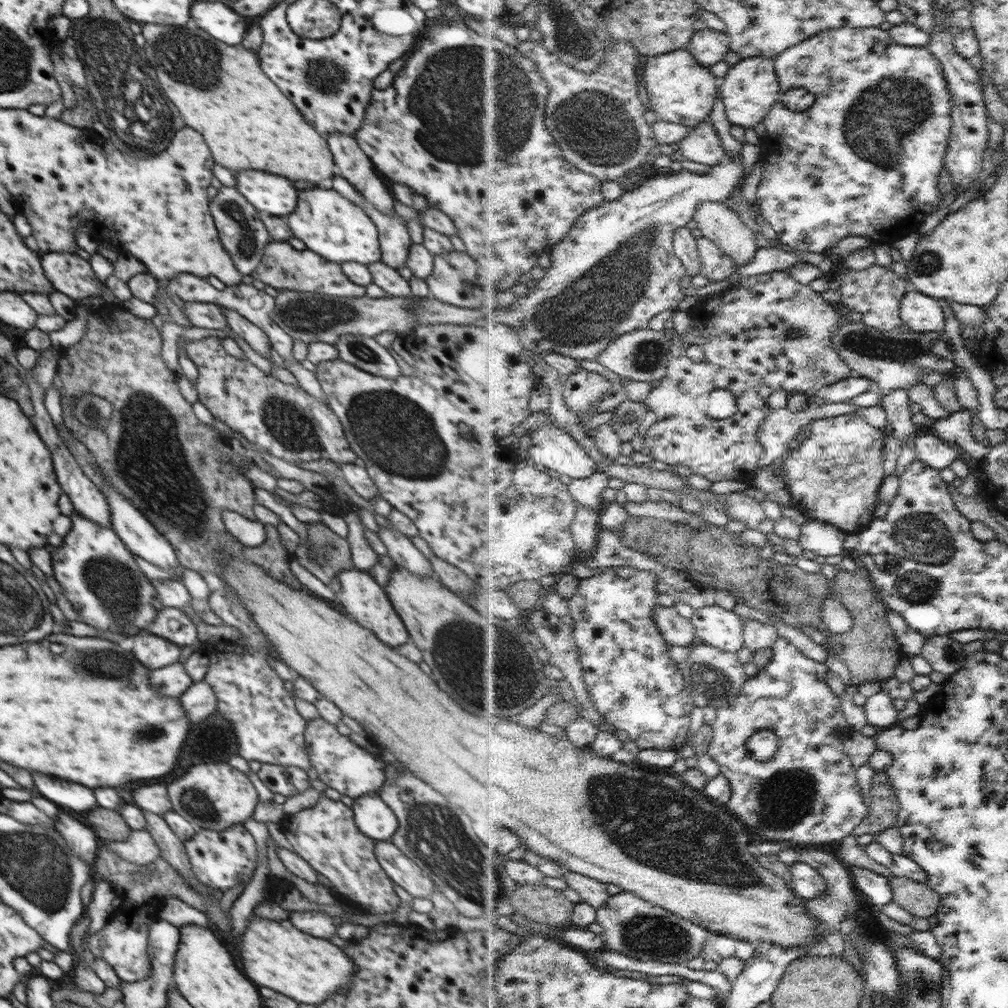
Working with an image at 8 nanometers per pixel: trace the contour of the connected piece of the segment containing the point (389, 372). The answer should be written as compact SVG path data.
M344 334L334 344L339 359L365 370L366 372L388 378L398 378L400 368L387 348L376 342L374 336Z

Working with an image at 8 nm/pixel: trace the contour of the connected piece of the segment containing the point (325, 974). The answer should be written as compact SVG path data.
M252 912L246 930L231 947L240 950L244 972L258 988L270 988L297 1003L318 1006L333 994L346 994L355 973L355 966L342 948L298 930L289 919L269 920Z

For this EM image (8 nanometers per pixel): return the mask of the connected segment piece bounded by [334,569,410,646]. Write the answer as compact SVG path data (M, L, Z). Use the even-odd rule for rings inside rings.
M350 569L342 571L335 578L336 595L340 598L340 603L344 606L344 610L348 614L352 614L356 618L356 622L360 622L360 626L372 630L384 644L388 646L398 646L398 644L406 644L406 640L410 641L409 633L398 616L398 613L392 607L386 592L377 584L369 572Z

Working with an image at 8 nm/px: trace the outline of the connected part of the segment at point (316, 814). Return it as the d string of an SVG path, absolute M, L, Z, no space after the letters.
M322 793L314 806L284 815L280 820L280 829L292 845L294 853L330 880L330 884L337 890L333 891L337 897L360 908L367 906L373 914L396 911L402 904L392 887L393 880L376 858L376 841L359 831L352 807L325 797Z

